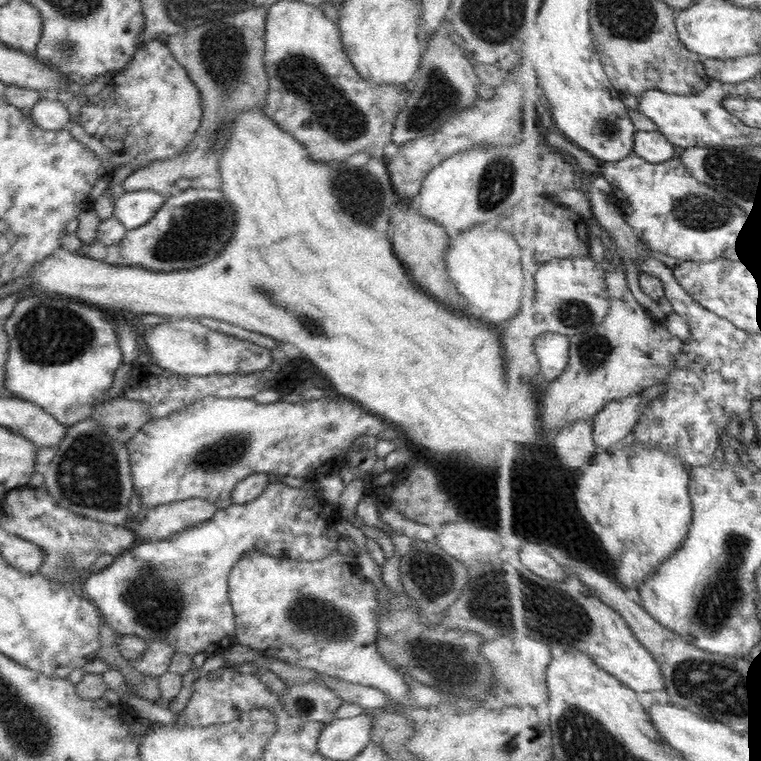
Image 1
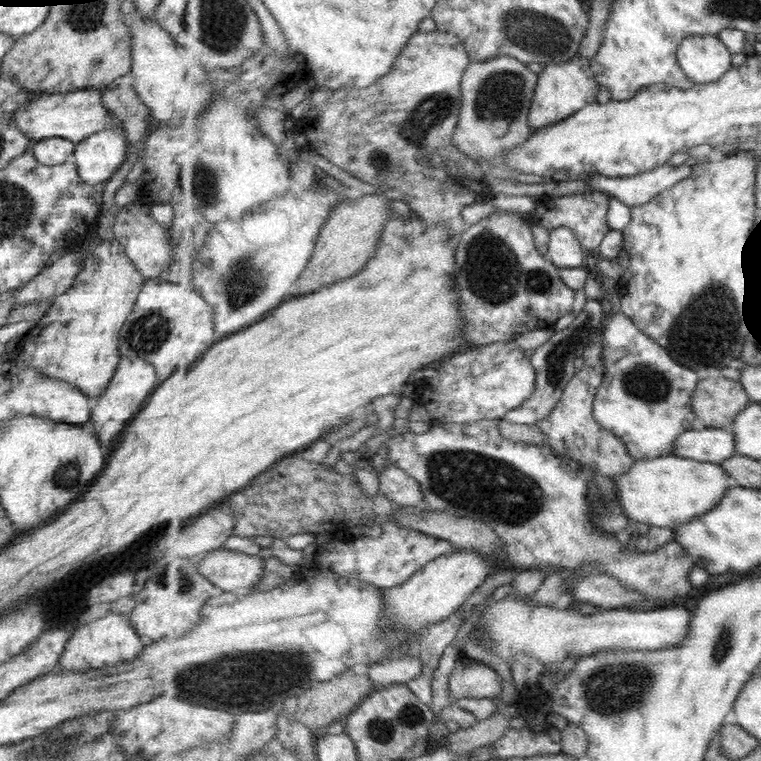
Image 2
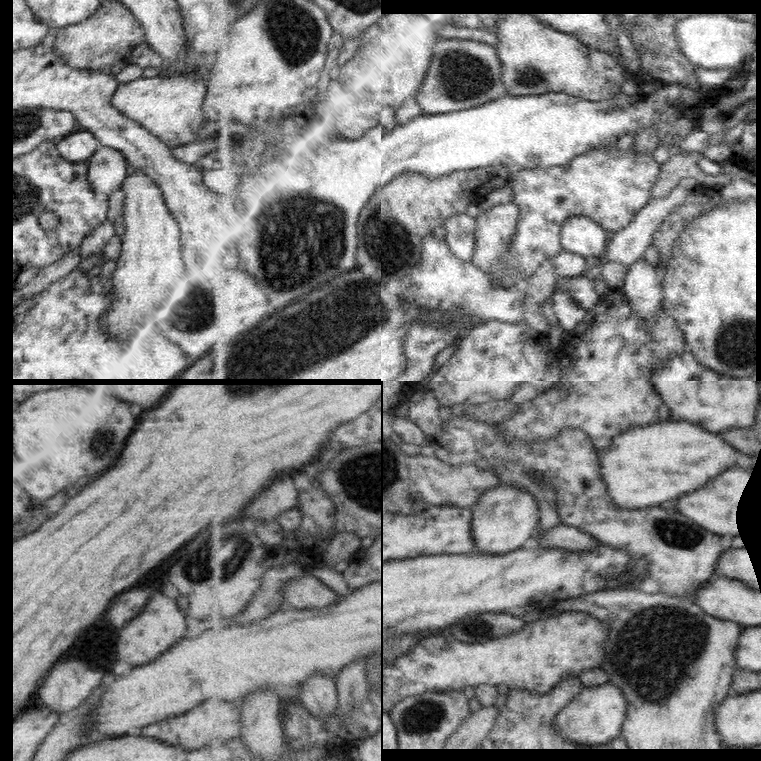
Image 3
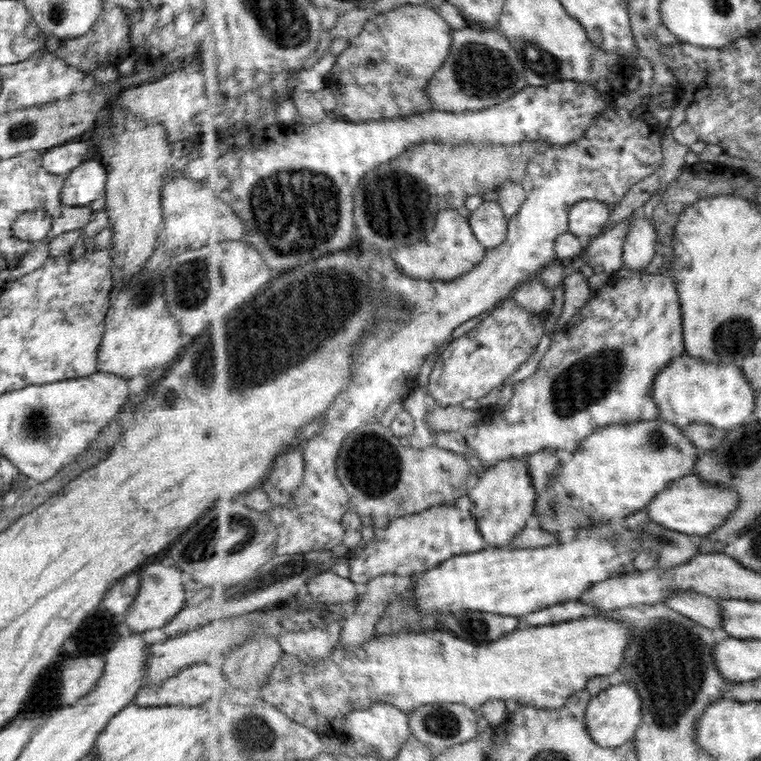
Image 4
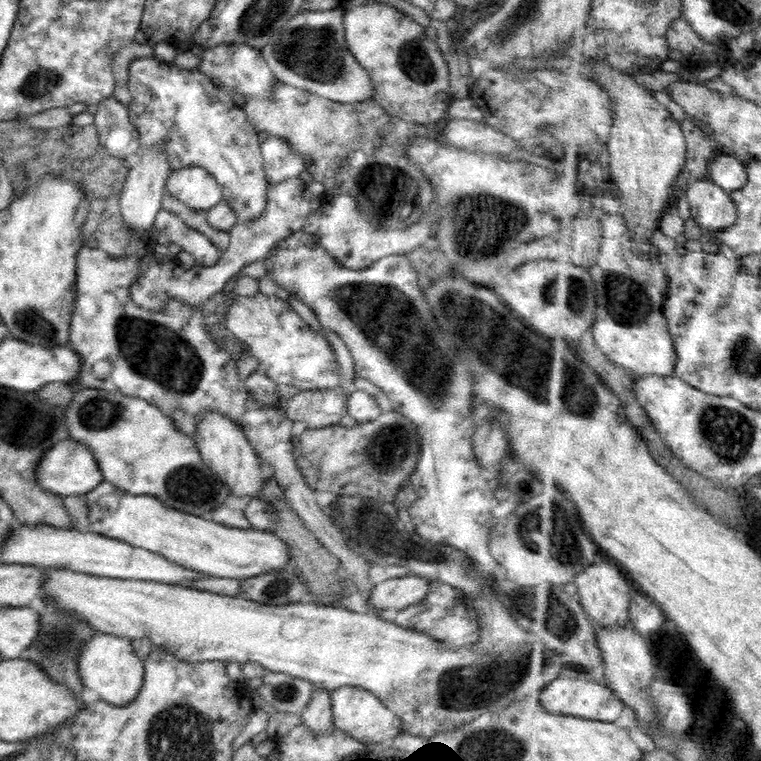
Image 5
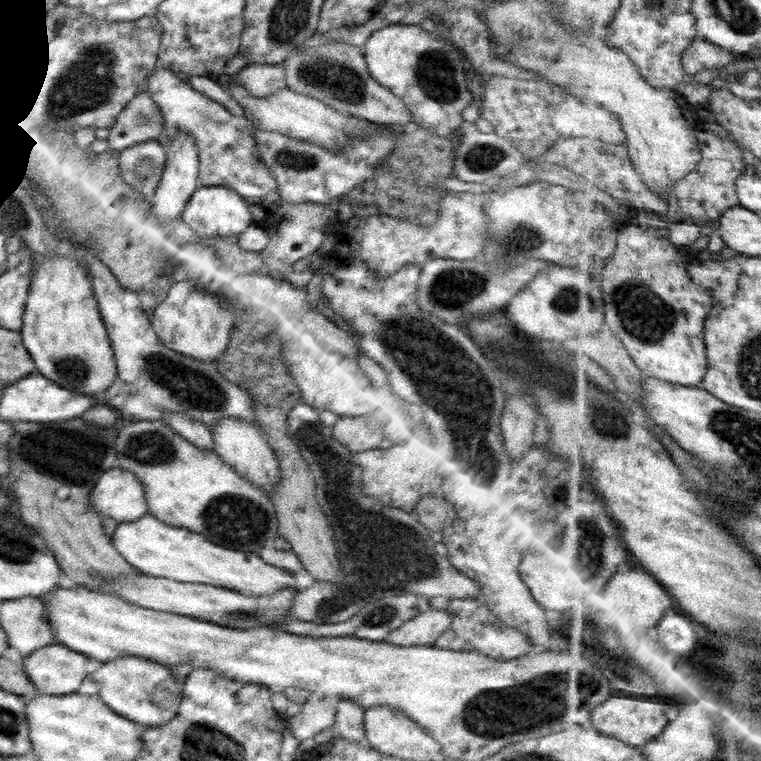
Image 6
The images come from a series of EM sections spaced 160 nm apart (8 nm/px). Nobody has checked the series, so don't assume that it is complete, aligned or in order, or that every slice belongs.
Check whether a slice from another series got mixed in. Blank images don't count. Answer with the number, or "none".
none

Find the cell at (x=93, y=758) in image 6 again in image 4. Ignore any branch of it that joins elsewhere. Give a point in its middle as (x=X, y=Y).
(x=735, y=732)

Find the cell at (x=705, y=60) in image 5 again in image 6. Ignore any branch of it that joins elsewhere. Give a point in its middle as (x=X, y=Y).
(x=703, y=56)

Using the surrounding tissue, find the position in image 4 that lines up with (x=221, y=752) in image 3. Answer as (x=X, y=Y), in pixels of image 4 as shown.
(x=219, y=719)

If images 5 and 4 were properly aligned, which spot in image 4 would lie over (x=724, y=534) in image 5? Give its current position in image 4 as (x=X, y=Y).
(x=34, y=518)

